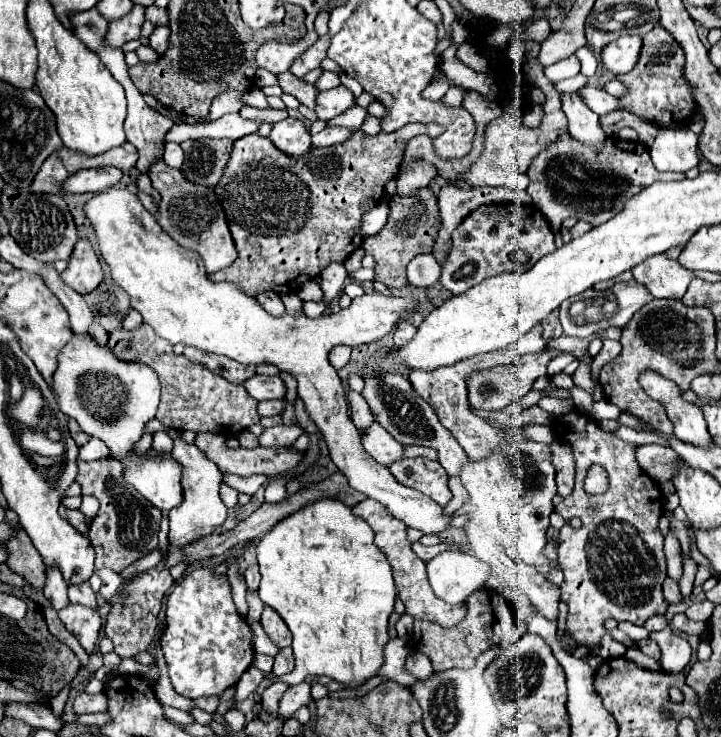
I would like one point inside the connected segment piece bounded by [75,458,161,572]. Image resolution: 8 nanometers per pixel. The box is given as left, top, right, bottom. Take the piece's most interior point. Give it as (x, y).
(126, 528)

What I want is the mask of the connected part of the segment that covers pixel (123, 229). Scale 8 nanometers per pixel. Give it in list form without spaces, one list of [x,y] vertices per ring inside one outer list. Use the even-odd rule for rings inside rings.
[[[109,188],[107,192],[93,196],[87,202],[85,212],[95,226],[101,254],[103,254],[103,260],[111,268],[113,280],[131,296],[131,306],[143,316],[143,320],[155,330],[155,334],[159,338],[167,340],[173,346],[177,346],[177,344],[193,346],[193,348],[209,352],[209,354],[227,356],[227,358],[237,360],[241,364],[259,366],[259,364],[267,362],[267,364],[277,366],[281,372],[289,372],[297,380],[297,396],[303,400],[307,414],[317,424],[317,428],[321,430],[321,434],[329,446],[331,460],[335,462],[335,466],[341,470],[341,474],[349,480],[349,484],[355,490],[363,492],[365,496],[369,496],[373,500],[379,500],[381,504],[385,504],[385,508],[389,512],[393,512],[405,524],[409,524],[411,528],[417,528],[425,534],[439,534],[449,528],[451,516],[443,516],[443,510],[429,496],[425,496],[413,488],[401,486],[397,480],[393,480],[393,476],[389,474],[389,470],[385,466],[381,466],[381,464],[373,462],[373,458],[369,458],[369,454],[361,446],[361,438],[353,430],[353,422],[347,414],[347,400],[345,400],[345,388],[341,384],[341,378],[337,376],[337,372],[333,370],[333,366],[329,364],[329,358],[327,358],[327,354],[333,346],[349,345],[354,347],[383,338],[385,334],[389,334],[393,330],[393,326],[401,318],[411,316],[411,312],[415,310],[415,302],[405,300],[405,298],[385,296],[385,294],[363,294],[361,298],[355,298],[349,308],[339,310],[337,314],[333,312],[333,314],[323,314],[319,318],[309,318],[303,312],[301,298],[297,294],[289,294],[289,296],[283,296],[285,314],[271,316],[269,312],[263,310],[263,306],[257,302],[257,298],[245,294],[239,284],[211,282],[207,278],[203,258],[195,250],[187,250],[183,246],[179,246],[173,238],[169,238],[169,234],[165,234],[161,230],[161,226],[157,224],[157,218],[145,210],[145,206],[137,198],[137,194],[123,190],[123,188]]]

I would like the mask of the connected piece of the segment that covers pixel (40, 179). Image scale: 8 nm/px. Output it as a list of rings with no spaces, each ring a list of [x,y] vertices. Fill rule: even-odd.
[[[57,150],[43,162],[41,170],[37,172],[37,176],[33,178],[31,190],[33,192],[59,192],[61,182],[69,176],[69,172],[65,170],[65,166],[61,164],[61,158],[57,156]]]

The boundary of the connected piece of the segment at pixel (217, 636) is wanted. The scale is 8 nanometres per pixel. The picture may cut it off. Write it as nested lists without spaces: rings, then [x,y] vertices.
[[[197,568],[173,588],[167,602],[167,630],[161,638],[161,648],[169,666],[171,684],[175,692],[183,694],[185,698],[195,700],[199,696],[219,696],[237,684],[241,674],[251,666],[255,652],[251,646],[249,626],[233,604],[227,578],[213,576],[213,568]]]

